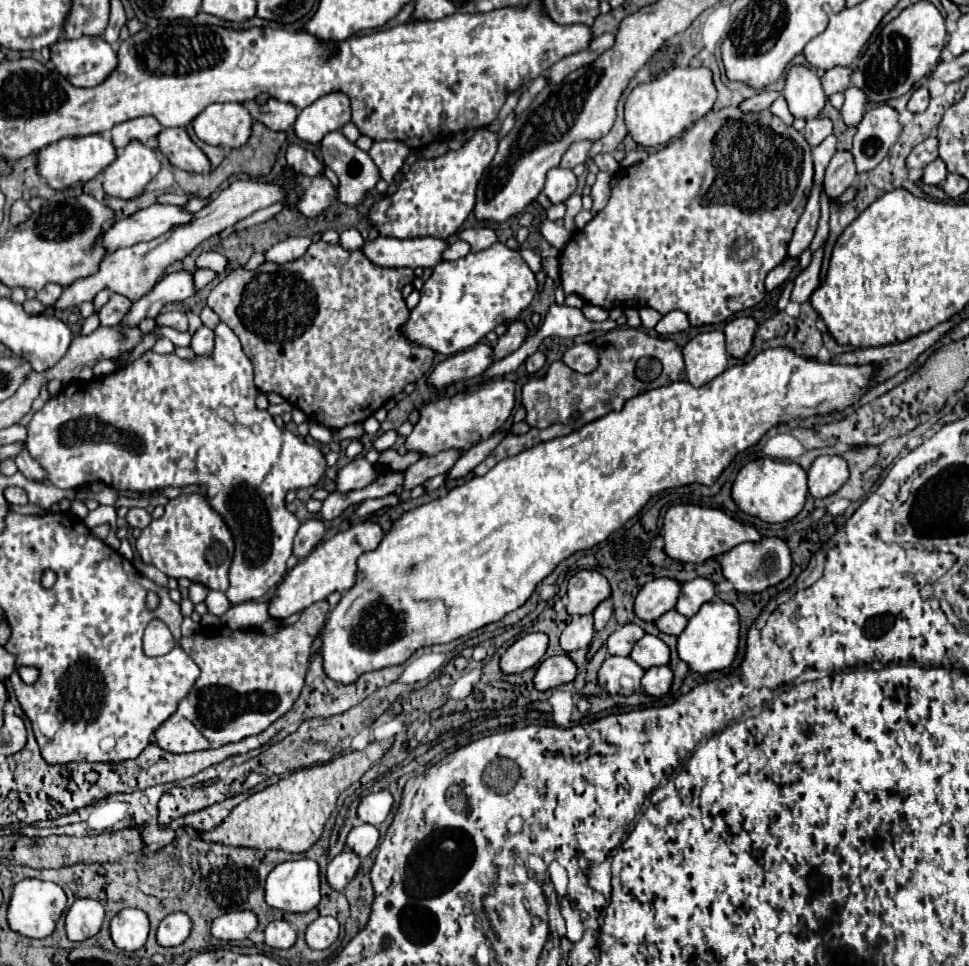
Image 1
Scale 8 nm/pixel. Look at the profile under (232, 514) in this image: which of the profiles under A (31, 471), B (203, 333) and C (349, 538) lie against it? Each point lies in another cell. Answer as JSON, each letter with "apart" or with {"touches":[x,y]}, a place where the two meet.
{"A":{"touches":[35,460]},"B":{"touches":[212,345]},"C":{"touches":[279,582]}}

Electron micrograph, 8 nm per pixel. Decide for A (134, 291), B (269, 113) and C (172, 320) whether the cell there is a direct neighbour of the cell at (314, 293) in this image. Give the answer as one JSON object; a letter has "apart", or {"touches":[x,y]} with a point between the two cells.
{"A":"apart","B":"apart","C":"apart"}

